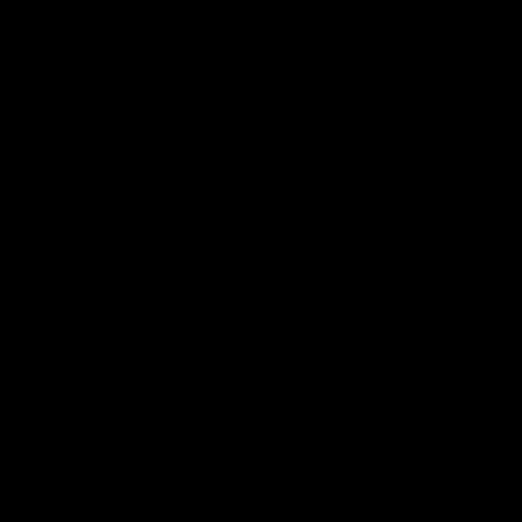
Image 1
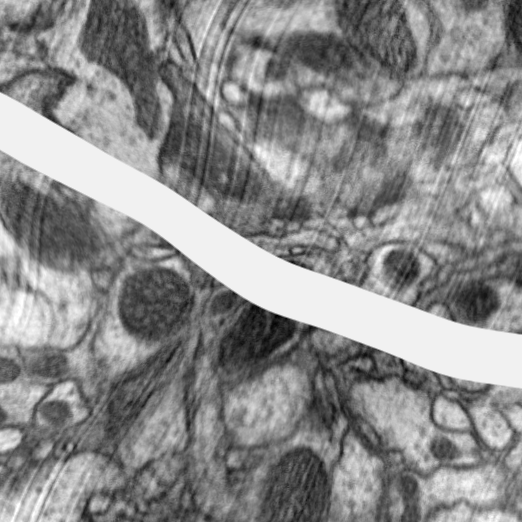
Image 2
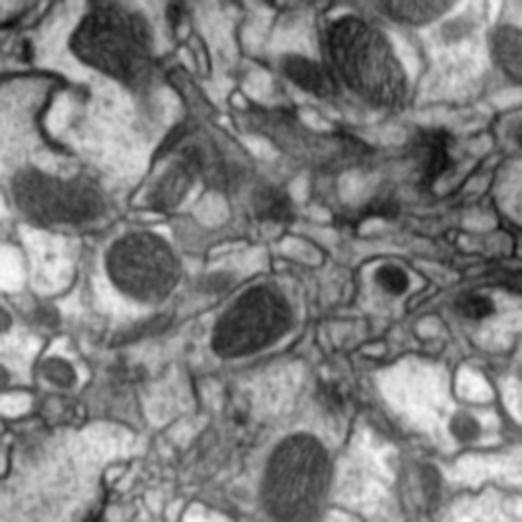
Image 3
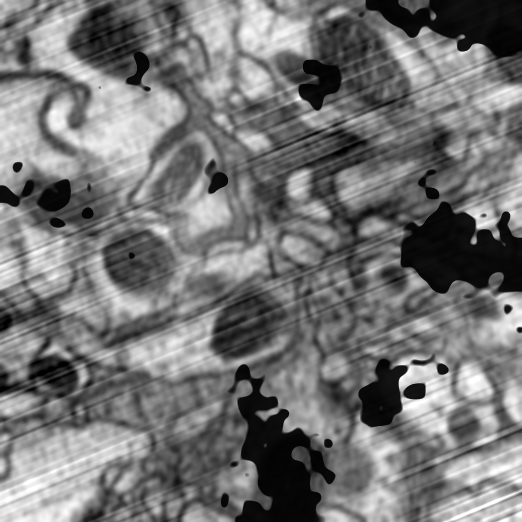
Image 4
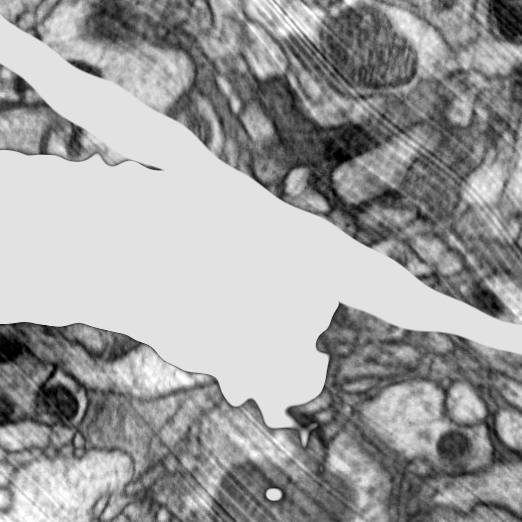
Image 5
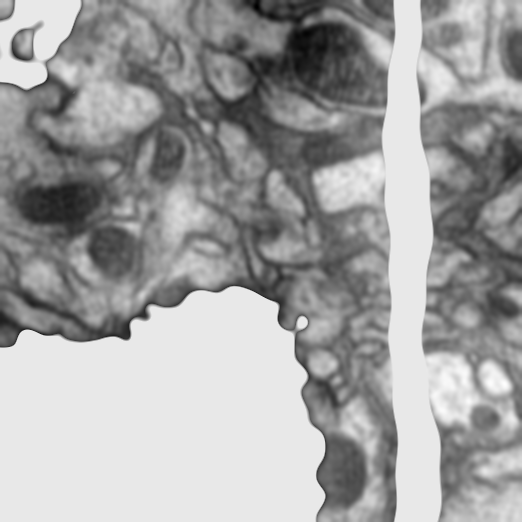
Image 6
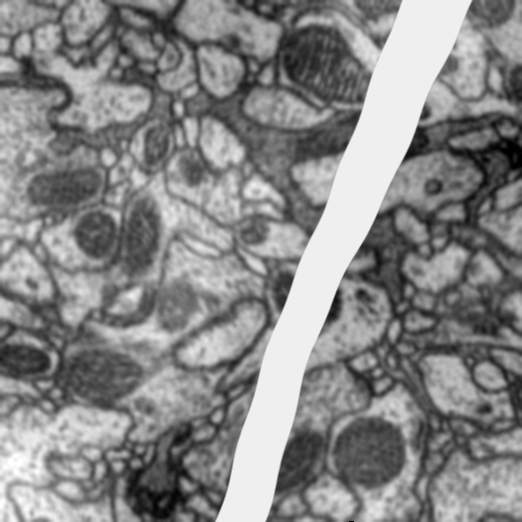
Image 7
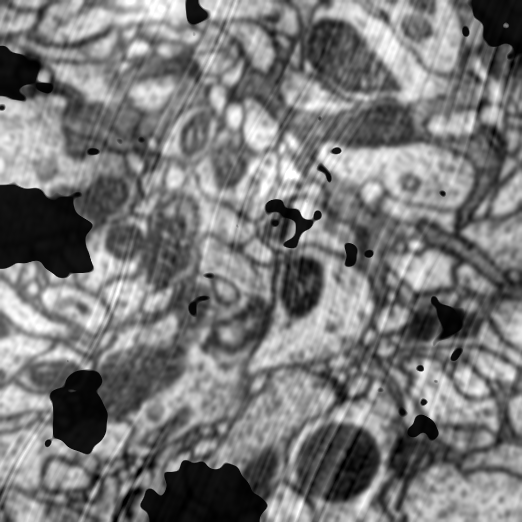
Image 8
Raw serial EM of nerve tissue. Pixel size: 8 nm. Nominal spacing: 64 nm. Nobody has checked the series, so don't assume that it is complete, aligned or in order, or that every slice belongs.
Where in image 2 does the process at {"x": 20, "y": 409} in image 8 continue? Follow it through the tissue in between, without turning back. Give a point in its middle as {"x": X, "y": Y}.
{"x": 6, "y": 439}

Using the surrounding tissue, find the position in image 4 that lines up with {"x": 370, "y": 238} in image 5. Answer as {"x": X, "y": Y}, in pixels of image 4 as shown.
{"x": 368, "y": 252}

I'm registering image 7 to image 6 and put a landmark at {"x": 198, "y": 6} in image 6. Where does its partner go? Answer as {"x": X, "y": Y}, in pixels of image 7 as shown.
{"x": 196, "y": 6}

